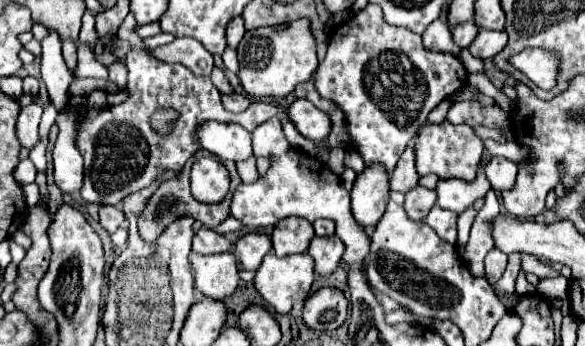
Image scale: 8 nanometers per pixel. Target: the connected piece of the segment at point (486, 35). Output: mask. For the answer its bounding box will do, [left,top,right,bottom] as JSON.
[469,30,507,58]

